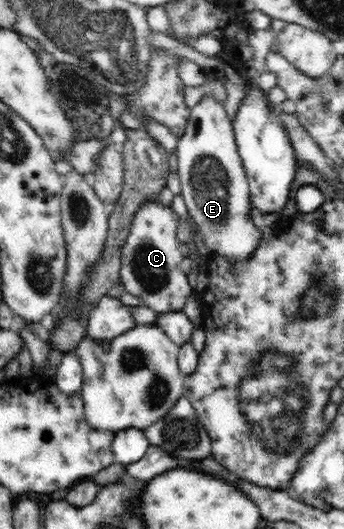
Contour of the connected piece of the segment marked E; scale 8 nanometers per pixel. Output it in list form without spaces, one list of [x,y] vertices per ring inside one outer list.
[[[205,95],[190,108],[190,118],[184,134],[177,140],[175,153],[178,156],[181,195],[209,255],[225,256],[229,264],[252,256],[260,246],[262,231],[251,218],[248,178],[237,152],[232,120],[225,105]]]

